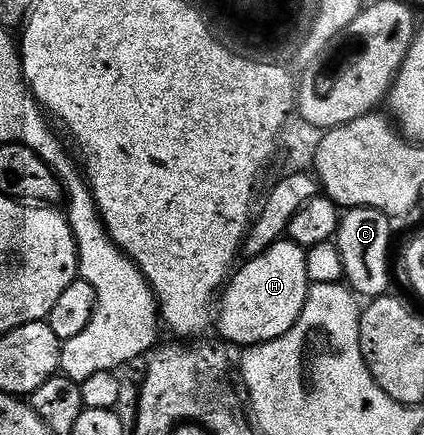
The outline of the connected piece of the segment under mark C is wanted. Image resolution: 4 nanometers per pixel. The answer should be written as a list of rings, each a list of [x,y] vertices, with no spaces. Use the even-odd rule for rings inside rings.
[[[374,207],[345,209],[339,217],[335,244],[344,265],[343,279],[355,295],[373,298],[383,295],[388,286],[388,248],[390,246],[391,219]]]

